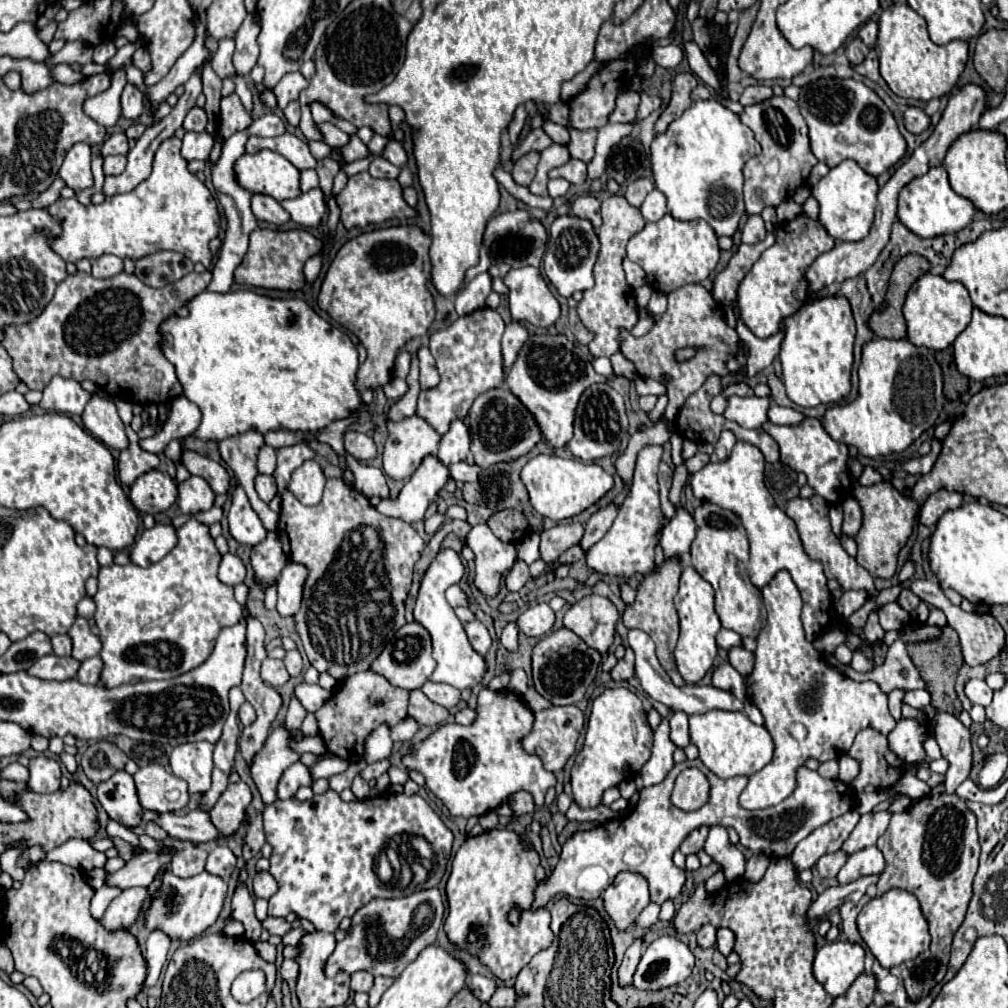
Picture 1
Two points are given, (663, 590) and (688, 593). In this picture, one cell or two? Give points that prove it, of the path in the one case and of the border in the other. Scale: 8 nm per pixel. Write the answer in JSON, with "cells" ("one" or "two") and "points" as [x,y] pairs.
{"cells":"two","points":[[684,566],[680,576],[679,588],[674,598],[675,609],[680,621],[680,635],[674,652],[679,672]]}

